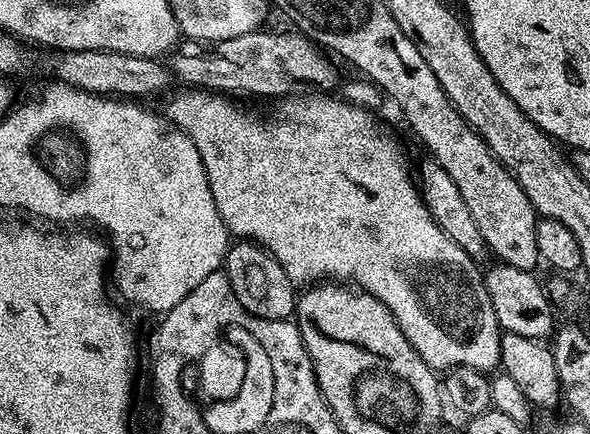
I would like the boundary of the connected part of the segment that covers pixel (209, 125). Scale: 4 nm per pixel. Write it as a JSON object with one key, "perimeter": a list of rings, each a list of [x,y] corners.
{"perimeter":[[[182,90],[175,96],[167,95],[164,115],[174,127],[183,132],[195,143],[196,150],[200,150],[200,158],[206,163],[208,186],[212,190],[212,198],[216,208],[220,210],[222,221],[226,224],[226,231],[231,237],[243,240],[253,240],[267,248],[282,264],[282,269],[288,274],[295,286],[313,286],[319,282],[349,282],[361,291],[372,294],[396,318],[404,338],[418,351],[420,358],[428,362],[428,366],[435,370],[449,370],[460,366],[472,366],[477,372],[493,373],[499,367],[502,358],[502,329],[498,327],[496,310],[492,310],[492,298],[486,289],[484,272],[481,267],[440,230],[440,226],[432,218],[422,193],[416,183],[416,176],[410,173],[410,164],[398,145],[394,136],[389,136],[378,125],[374,116],[369,116],[362,108],[349,104],[346,100],[333,100],[330,94],[314,94],[318,96],[291,95],[283,99],[278,108],[278,116],[271,120],[261,120],[250,112],[245,112],[238,104],[233,104],[231,97],[219,94],[213,90]]]}

